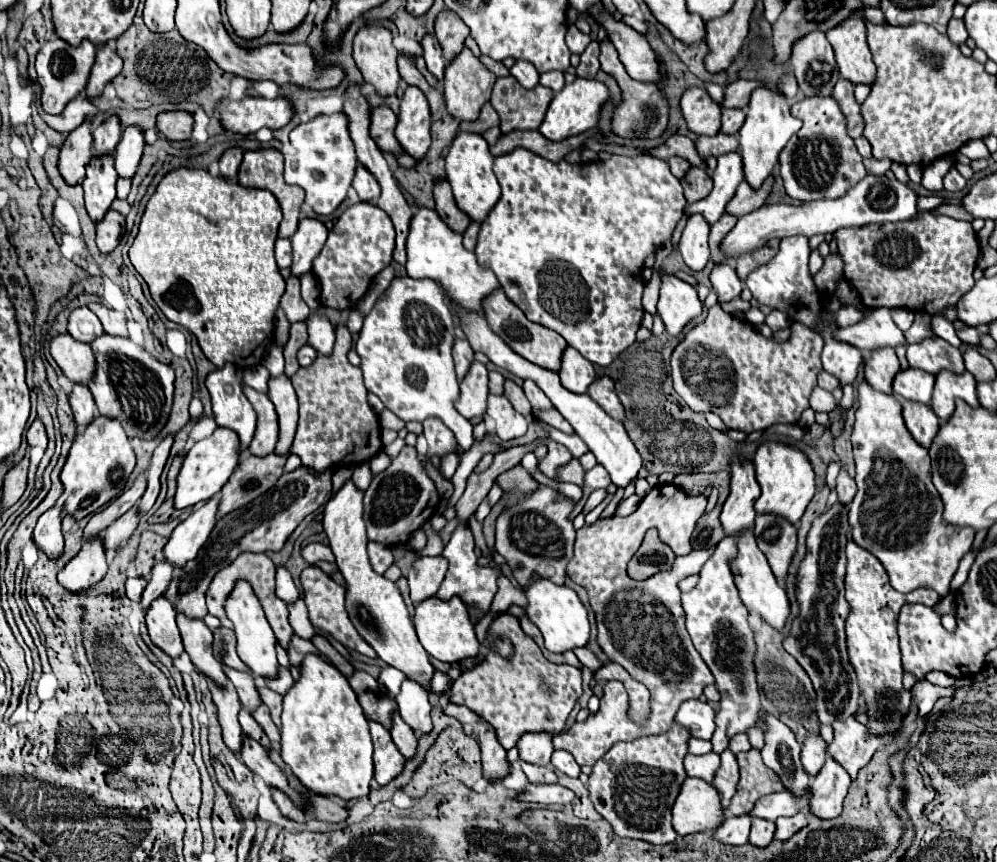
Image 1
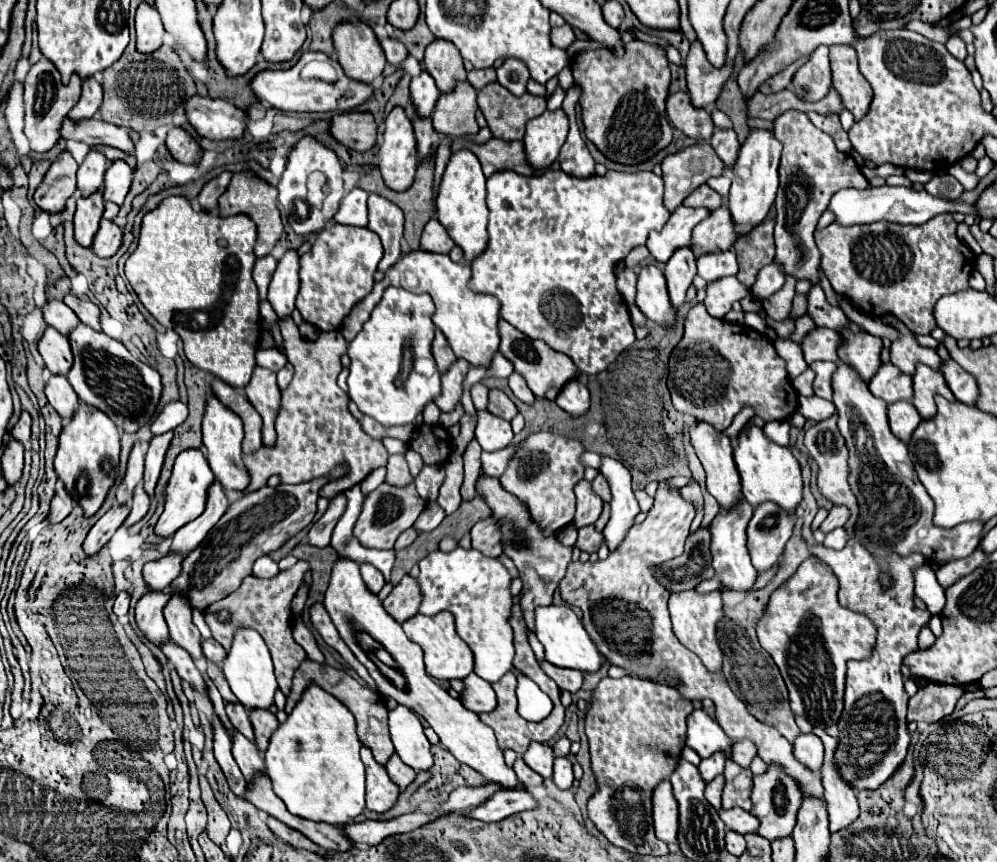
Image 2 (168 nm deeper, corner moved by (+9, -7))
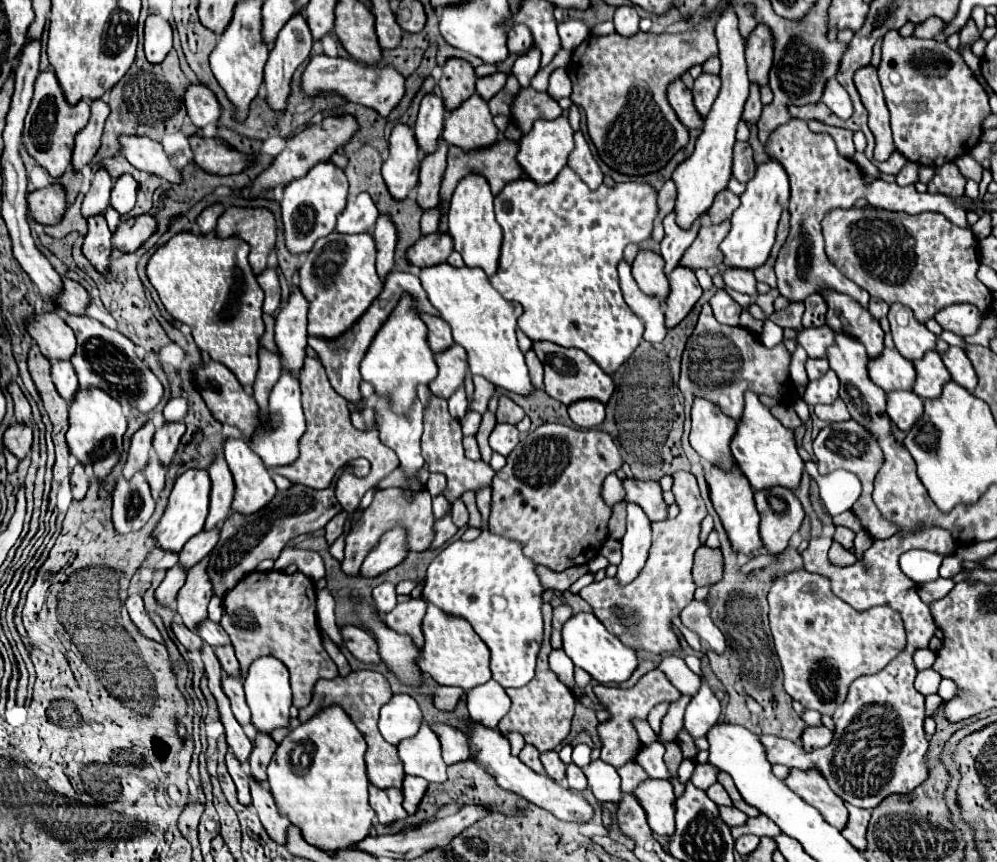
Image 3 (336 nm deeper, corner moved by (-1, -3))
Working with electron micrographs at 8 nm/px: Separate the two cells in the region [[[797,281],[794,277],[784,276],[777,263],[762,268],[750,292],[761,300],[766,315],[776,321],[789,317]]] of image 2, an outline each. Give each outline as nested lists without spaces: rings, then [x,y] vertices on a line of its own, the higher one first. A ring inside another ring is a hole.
[[[770,263],[760,270],[750,292],[757,299],[764,301],[781,289],[785,279],[786,276],[777,263]]]
[[[786,277],[784,285],[774,295],[762,302],[766,315],[776,321],[784,321],[789,317],[792,308],[792,298],[794,298],[797,281],[794,277]]]

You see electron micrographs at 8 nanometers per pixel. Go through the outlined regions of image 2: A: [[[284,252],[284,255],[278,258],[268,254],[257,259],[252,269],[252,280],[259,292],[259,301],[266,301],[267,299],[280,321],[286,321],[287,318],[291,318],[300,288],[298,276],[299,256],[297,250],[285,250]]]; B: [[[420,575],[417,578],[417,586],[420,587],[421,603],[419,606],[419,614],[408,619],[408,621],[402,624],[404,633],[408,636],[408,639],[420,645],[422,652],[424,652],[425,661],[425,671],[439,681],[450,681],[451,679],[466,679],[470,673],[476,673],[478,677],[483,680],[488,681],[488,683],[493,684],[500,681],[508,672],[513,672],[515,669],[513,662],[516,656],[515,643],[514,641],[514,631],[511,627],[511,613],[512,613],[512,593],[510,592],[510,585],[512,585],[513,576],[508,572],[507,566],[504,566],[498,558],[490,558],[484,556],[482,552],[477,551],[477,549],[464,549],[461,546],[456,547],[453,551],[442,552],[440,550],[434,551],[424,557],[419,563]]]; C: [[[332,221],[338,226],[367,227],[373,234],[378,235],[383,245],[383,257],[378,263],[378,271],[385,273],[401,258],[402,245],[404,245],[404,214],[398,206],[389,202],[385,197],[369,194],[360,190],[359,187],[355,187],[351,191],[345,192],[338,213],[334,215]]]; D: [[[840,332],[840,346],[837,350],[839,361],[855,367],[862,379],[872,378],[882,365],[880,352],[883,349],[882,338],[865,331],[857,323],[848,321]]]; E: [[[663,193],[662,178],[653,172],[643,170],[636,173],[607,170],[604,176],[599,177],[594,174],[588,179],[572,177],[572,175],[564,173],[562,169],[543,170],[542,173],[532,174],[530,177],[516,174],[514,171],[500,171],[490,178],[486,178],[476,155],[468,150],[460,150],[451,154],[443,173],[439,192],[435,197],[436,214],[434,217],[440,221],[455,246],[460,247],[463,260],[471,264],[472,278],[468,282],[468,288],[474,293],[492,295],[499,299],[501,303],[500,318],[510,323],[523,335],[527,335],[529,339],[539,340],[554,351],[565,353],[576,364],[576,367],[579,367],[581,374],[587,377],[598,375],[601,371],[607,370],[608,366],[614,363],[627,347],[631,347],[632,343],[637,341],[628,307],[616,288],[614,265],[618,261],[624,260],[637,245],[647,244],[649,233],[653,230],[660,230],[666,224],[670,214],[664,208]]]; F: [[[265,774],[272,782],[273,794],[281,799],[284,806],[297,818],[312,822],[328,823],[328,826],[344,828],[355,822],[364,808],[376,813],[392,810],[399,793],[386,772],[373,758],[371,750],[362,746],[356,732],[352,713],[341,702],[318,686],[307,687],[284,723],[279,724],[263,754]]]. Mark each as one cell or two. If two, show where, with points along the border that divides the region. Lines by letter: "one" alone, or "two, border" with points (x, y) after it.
A: two, border (278, 258), (276, 268), (269, 281), (267, 298)
B: two, border (419, 614), (432, 615), (441, 611), (451, 614), (455, 631), (473, 654), (473, 672)
C: two, border (369, 194), (366, 199), (368, 212), (367, 226)
D: one
E: two, border (487, 178), (487, 245), (469, 262)
F: two, border (363, 746), (359, 752), (364, 767), (365, 807)

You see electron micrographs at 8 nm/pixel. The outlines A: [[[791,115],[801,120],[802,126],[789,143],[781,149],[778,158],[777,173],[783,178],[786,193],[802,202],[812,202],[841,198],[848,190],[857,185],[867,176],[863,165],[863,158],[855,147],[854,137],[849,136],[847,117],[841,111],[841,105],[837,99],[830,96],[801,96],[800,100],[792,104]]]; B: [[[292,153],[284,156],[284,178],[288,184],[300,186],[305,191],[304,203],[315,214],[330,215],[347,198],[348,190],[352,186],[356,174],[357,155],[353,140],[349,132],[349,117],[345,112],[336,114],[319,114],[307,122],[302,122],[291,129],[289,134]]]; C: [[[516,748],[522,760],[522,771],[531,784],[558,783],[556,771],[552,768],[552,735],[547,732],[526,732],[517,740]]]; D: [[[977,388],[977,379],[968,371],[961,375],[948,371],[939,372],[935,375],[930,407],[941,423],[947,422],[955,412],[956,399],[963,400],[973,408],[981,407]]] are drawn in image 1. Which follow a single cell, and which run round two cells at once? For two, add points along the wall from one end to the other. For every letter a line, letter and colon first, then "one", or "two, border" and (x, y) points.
A: one
B: one
C: two, border (522, 761), (537, 764), (551, 767)
D: one

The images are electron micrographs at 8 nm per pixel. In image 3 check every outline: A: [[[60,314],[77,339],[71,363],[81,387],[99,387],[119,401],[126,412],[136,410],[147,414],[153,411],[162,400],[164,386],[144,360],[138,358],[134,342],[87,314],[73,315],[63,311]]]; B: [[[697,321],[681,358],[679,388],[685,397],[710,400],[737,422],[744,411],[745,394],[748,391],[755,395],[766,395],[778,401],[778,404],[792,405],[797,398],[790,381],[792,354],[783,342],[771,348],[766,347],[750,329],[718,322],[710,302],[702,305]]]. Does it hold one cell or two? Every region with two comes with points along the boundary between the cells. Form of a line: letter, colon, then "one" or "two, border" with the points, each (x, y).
A: one
B: one

